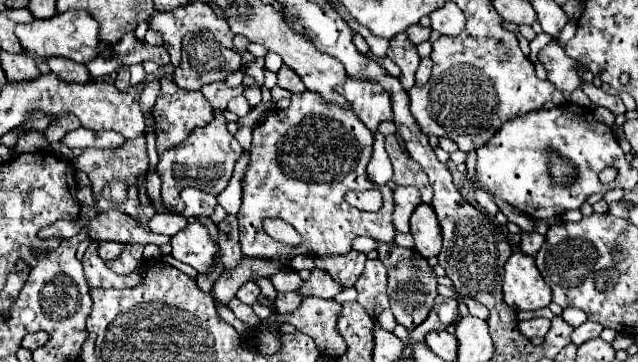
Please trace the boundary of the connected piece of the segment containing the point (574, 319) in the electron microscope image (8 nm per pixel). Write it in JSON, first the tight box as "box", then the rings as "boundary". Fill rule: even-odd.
{"box":[561,308,587,326],"boundary":[[[565,308],[563,310],[563,314],[561,314],[561,318],[567,322],[567,324],[571,324],[571,326],[581,326],[585,320],[587,320],[587,316],[579,310],[579,308]]]}

